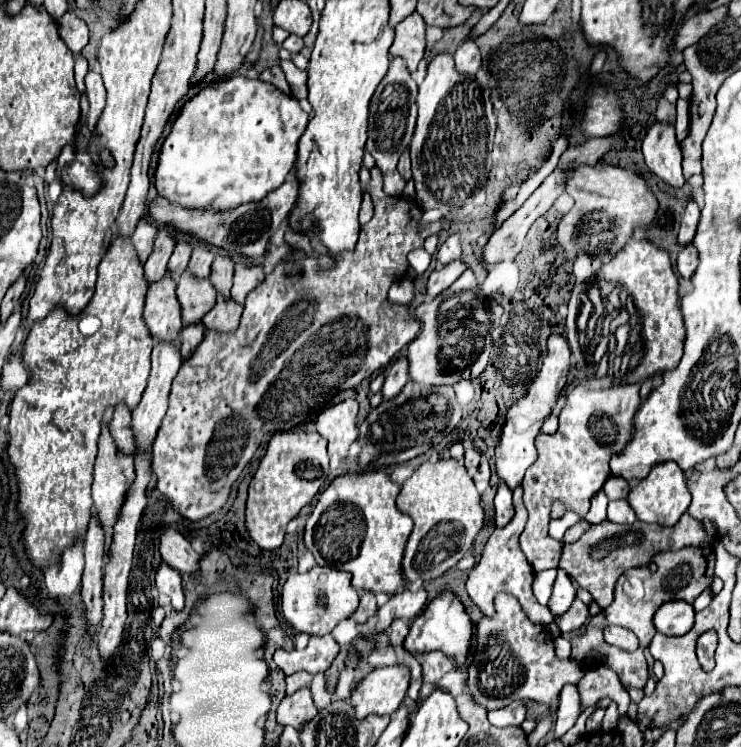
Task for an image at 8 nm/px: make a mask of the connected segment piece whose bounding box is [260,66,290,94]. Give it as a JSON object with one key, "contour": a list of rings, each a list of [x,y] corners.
{"contour":[[[272,66],[272,68],[268,68],[268,70],[260,76],[260,80],[274,84],[274,86],[276,86],[276,88],[280,88],[284,94],[290,94],[290,84],[286,82],[284,72],[282,72],[282,68],[280,68],[280,66]]]}

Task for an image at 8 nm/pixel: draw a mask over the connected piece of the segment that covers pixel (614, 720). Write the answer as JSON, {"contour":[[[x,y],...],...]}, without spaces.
{"contour":[[[612,702],[606,708],[606,716],[604,716],[604,722],[602,722],[602,730],[615,730],[616,724],[618,724],[618,706]]]}

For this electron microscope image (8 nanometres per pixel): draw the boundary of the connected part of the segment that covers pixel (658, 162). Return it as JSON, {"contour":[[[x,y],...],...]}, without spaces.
{"contour":[[[656,122],[642,142],[642,152],[648,168],[666,184],[680,188],[686,182],[682,176],[682,152],[674,126]]]}

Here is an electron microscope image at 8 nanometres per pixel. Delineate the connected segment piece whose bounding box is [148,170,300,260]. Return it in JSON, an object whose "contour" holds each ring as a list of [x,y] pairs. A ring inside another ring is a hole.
{"contour":[[[292,170],[290,178],[286,178],[286,182],[280,188],[272,190],[266,198],[262,198],[258,202],[246,202],[246,204],[240,204],[230,210],[214,210],[214,208],[190,210],[182,204],[170,204],[164,200],[164,202],[150,204],[148,218],[156,224],[166,224],[166,226],[184,230],[184,232],[192,234],[194,238],[208,242],[216,248],[222,248],[226,252],[238,252],[238,254],[246,256],[248,260],[256,260],[266,252],[272,234],[282,226],[284,218],[290,214],[290,210],[298,198],[298,188],[300,188],[300,182],[296,178],[296,172]]]}

